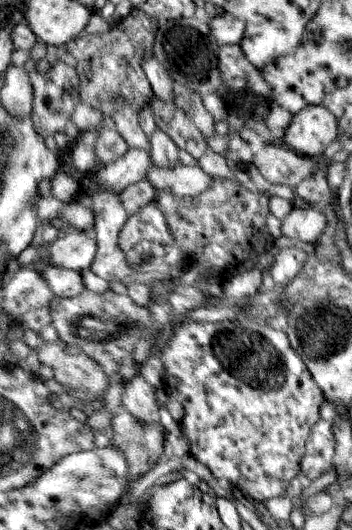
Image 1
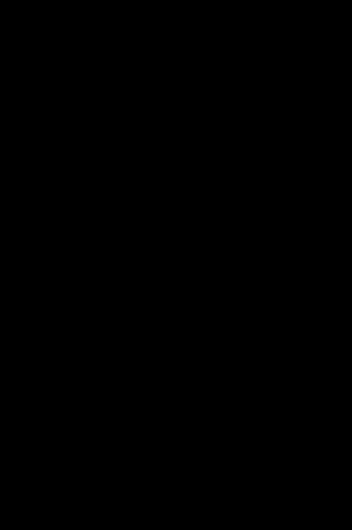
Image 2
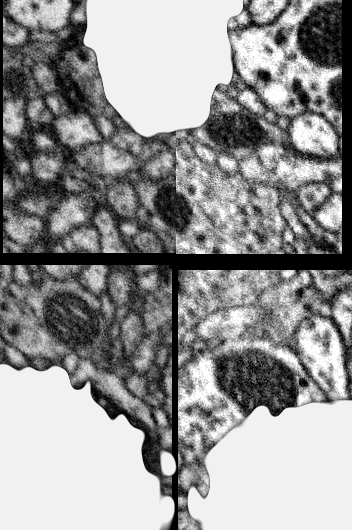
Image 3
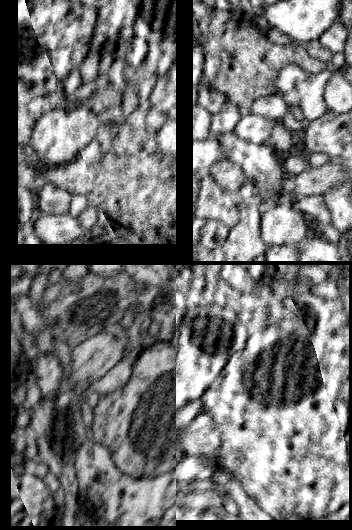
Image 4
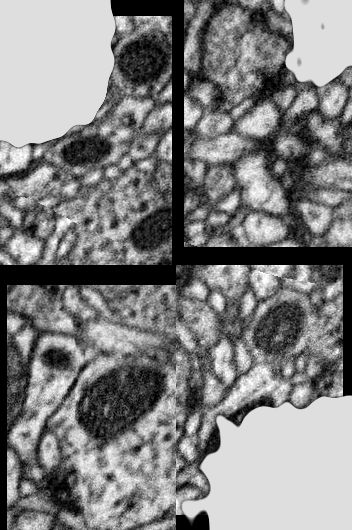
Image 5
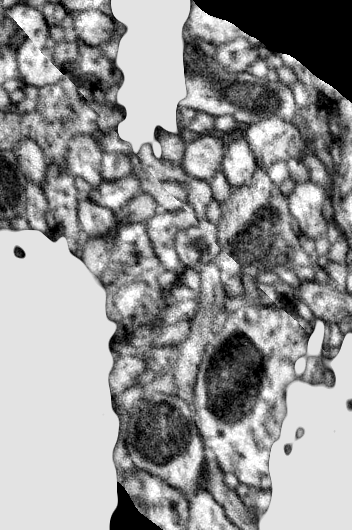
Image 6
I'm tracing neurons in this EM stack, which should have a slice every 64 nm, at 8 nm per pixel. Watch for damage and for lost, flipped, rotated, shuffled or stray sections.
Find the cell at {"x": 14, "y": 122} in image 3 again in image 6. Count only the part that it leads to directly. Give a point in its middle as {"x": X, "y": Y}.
{"x": 93, "y": 28}

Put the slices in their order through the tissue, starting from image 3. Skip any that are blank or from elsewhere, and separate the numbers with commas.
3, 5, 4, 1, 6

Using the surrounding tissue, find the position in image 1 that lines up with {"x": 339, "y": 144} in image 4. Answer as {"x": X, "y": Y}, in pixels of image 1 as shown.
{"x": 17, "y": 166}

